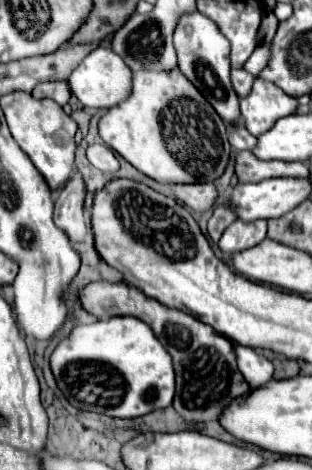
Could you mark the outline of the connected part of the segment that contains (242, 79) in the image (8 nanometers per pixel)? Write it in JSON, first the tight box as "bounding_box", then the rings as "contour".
{"bounding_box":[232,68,256,98],"contour":[[[242,68],[240,70],[232,70],[232,84],[234,84],[234,90],[236,90],[236,94],[240,98],[248,96],[248,92],[252,90],[254,80],[256,80],[256,76],[252,76],[250,72],[246,72]]]}

